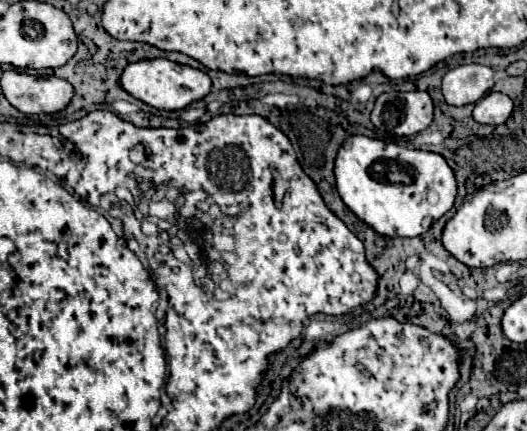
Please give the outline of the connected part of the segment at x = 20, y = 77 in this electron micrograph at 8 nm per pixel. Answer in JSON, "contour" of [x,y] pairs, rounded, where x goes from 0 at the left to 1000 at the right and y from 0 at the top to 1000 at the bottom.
{"contour":[[[9,162],[2,172],[2,213],[21,246],[47,265],[101,265],[131,241],[139,200],[104,176],[82,181]]]}

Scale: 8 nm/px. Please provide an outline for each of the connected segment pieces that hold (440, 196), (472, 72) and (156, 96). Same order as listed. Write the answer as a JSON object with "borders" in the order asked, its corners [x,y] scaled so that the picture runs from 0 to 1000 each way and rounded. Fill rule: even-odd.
{"borders":[[[[662,316],[636,367],[636,427],[658,483],[723,548],[784,552],[860,483],[867,427],[841,362],[700,316]]],[[[882,148],[841,176],[841,223],[848,241],[901,241],[935,204],[935,162],[917,148]]],[[[294,135],[294,139],[268,139],[256,148],[245,148],[233,172],[230,172],[230,200],[237,213],[256,223],[260,232],[302,251],[302,255],[343,255],[385,223],[400,209],[400,181],[362,153],[343,153],[313,135]]]]}

